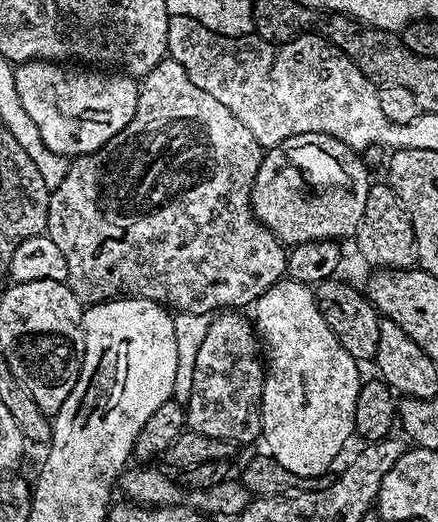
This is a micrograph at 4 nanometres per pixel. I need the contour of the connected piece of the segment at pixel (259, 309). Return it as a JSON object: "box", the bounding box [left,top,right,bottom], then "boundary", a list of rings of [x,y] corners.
{"box":[254,277,362,477],"boundary":[[[287,277],[281,279],[270,289],[266,289],[266,293],[257,297],[254,310],[254,327],[266,356],[260,426],[263,442],[268,442],[267,454],[299,477],[327,472],[356,430],[354,405],[358,401],[362,382],[362,374],[356,368],[359,367],[358,360],[350,357],[346,349],[342,349],[330,325],[326,325],[326,317],[322,317],[316,304],[315,290],[307,283],[299,283]]]}

